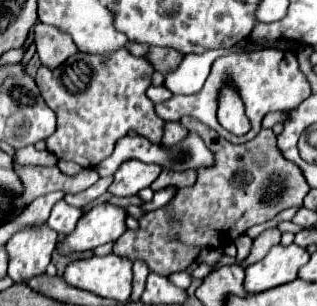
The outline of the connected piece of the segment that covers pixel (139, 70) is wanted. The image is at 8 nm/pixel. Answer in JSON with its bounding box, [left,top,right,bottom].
[34,48,164,168]

